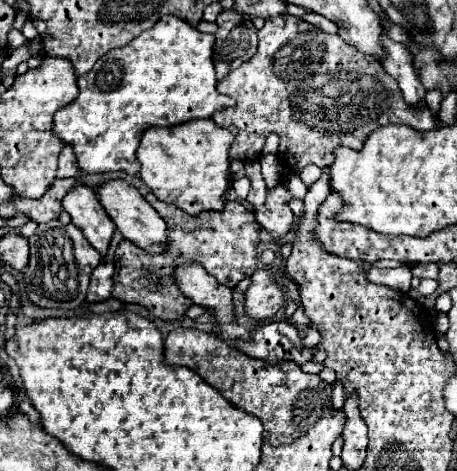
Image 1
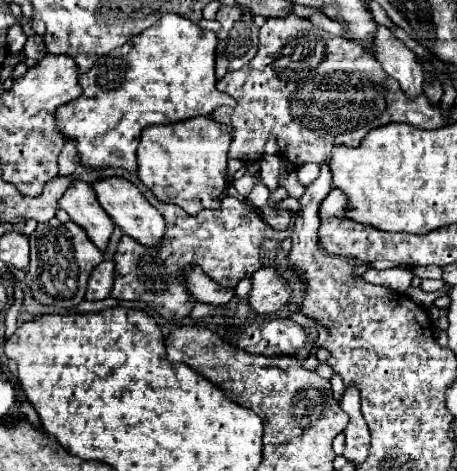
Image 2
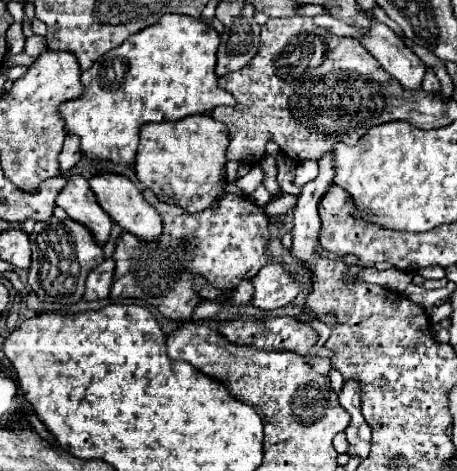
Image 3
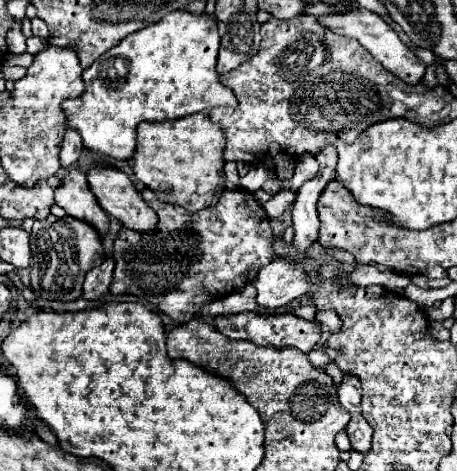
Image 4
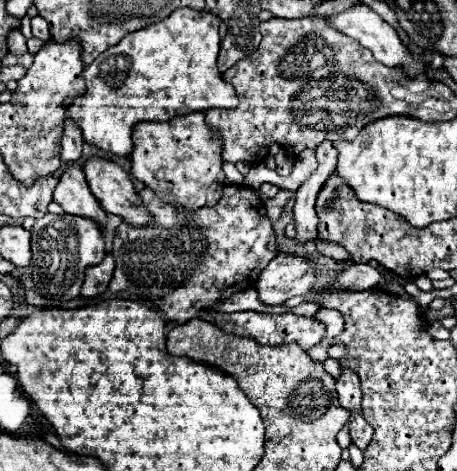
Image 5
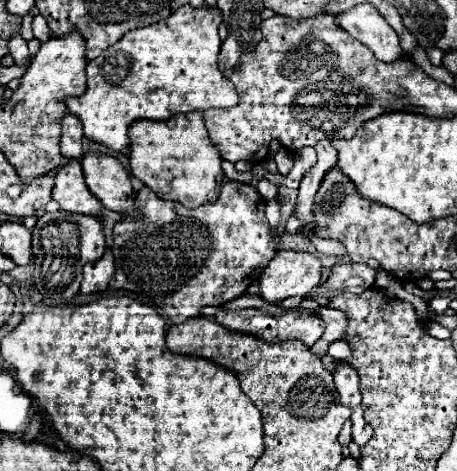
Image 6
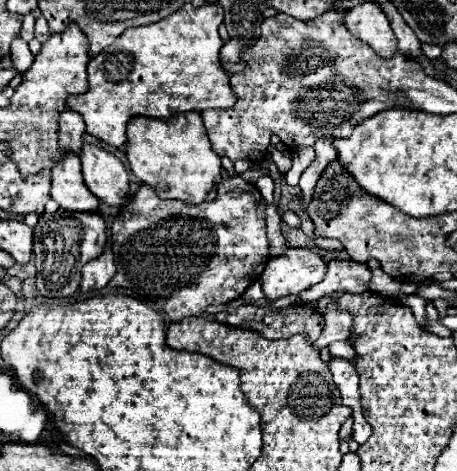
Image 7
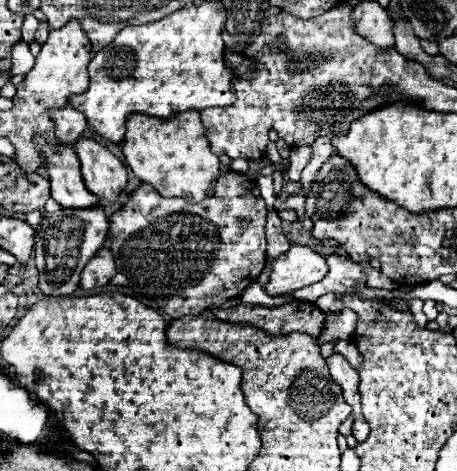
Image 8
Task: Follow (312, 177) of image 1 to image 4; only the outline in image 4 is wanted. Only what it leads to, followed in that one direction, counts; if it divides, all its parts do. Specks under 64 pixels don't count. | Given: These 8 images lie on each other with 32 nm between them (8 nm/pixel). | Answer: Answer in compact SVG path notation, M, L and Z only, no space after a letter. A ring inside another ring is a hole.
M304 156L304 158L300 158L298 162L296 162L296 170L294 170L294 176L290 178L290 186L294 188L294 190L298 190L304 182L308 182L308 178L312 178L312 176L316 176L316 168L318 168L318 164L316 164L316 158L308 158L308 156Z

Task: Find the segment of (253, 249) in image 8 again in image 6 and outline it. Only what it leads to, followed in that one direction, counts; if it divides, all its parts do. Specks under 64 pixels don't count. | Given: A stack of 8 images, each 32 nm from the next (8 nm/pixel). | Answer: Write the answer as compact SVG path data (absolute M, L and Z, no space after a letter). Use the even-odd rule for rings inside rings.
M228 180L228 182L222 184L222 192L220 192L218 202L214 202L214 204L204 204L204 206L200 206L200 208L196 208L196 210L188 210L188 208L184 208L184 206L178 204L178 202L160 200L148 186L144 186L144 188L138 192L138 196L136 196L136 206L142 208L144 220L132 222L132 220L128 220L128 218L122 218L122 222L118 222L118 224L114 226L114 246L112 246L112 254L114 254L114 258L116 258L116 274L112 276L108 288L110 288L112 292L122 290L122 292L134 294L140 302L144 302L144 304L148 304L148 306L154 306L162 316L168 316L168 320L170 320L172 324L182 324L184 320L198 316L204 306L222 306L222 304L226 304L228 300L238 298L240 294L244 294L244 292L248 290L248 286L252 286L252 284L258 282L260 272L268 266L268 262L272 260L272 256L276 256L274 236L272 236L270 224L266 224L266 216L264 216L264 200L262 200L262 196L258 194L258 190L256 190L254 186L250 186L250 184L240 184L240 182Z

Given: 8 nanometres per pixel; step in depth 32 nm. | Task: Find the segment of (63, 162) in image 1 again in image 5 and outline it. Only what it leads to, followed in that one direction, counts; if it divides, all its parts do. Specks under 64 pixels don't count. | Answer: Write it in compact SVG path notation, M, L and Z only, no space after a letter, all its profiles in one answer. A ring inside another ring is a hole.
M66 120L64 136L62 136L62 162L72 164L82 154L82 132L78 132L78 126L72 120Z

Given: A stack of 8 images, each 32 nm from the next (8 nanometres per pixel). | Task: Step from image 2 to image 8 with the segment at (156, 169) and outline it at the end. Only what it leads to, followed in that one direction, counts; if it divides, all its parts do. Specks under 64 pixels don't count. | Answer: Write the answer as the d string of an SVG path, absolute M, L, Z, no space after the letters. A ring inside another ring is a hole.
M196 110L182 112L174 116L174 120L132 114L126 122L126 128L122 152L138 180L154 186L164 198L202 202L204 198L212 196L210 192L220 176L220 160L210 150L200 114Z

